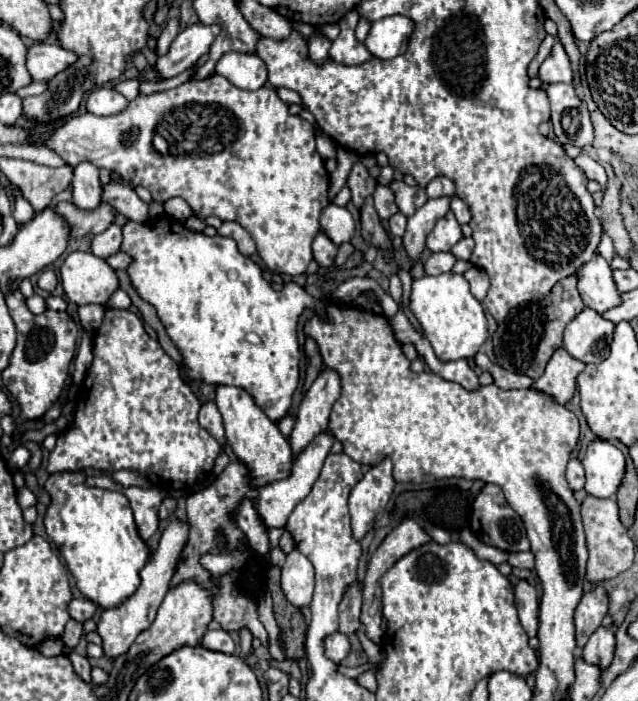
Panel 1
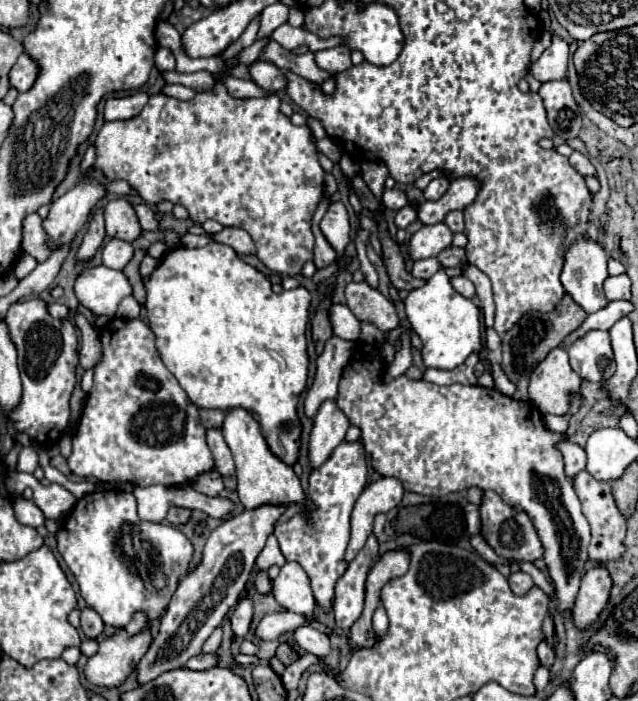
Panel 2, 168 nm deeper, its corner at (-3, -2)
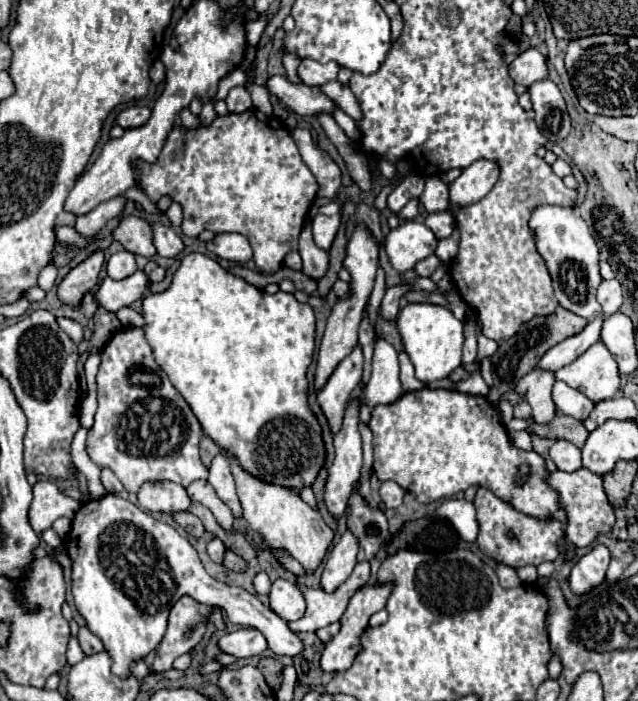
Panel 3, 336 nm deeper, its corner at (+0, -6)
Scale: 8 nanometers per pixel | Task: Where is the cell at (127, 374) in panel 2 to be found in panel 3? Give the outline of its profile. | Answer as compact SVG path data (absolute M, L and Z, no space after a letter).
M121 329L113 335L113 339L101 349L101 365L97 373L97 413L95 425L87 437L87 451L95 465L109 467L123 487L131 493L145 481L173 481L187 487L191 481L207 479L207 469L199 459L199 439L201 425L193 415L187 401L181 393L171 385L165 371L155 363L153 353L145 341L143 329Z

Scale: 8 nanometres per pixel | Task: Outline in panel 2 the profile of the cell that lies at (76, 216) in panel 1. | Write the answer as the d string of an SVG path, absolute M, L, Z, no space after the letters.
M126 199L108 201L104 209L104 220L108 237L134 241L140 235L140 223L132 205Z

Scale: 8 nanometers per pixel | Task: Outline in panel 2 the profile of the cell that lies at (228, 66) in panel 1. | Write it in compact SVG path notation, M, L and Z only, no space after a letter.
M258 59L256 63L252 63L250 75L252 75L252 81L268 93L276 93L276 91L284 89L284 73L270 61Z

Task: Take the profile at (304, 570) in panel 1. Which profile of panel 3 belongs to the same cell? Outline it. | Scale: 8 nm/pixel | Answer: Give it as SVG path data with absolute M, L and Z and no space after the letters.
M277 579L269 593L271 609L283 621L297 621L305 615L305 599L291 579Z

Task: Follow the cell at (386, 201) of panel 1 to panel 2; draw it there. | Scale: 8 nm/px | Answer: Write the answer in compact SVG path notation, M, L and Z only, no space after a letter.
M386 189L382 195L382 203L384 203L386 209L398 211L398 209L402 209L402 207L408 205L408 197L400 189Z

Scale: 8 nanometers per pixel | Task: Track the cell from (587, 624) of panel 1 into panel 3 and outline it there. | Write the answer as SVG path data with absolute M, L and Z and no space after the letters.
M595 543L587 555L583 555L575 561L571 575L569 575L571 591L575 595L581 595L581 593L591 591L599 583L603 583L609 559L611 559L609 549L603 543Z

